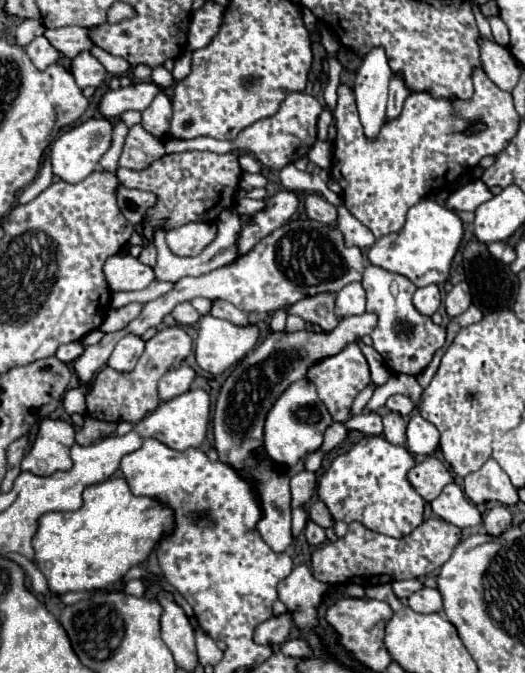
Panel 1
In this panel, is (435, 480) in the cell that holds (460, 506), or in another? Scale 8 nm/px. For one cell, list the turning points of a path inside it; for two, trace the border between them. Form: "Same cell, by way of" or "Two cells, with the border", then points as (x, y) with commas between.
Two cells, with the border (431, 503), (436, 498), (438, 498), (438, 496), (442, 493), (442, 490), (448, 484), (457, 482)

